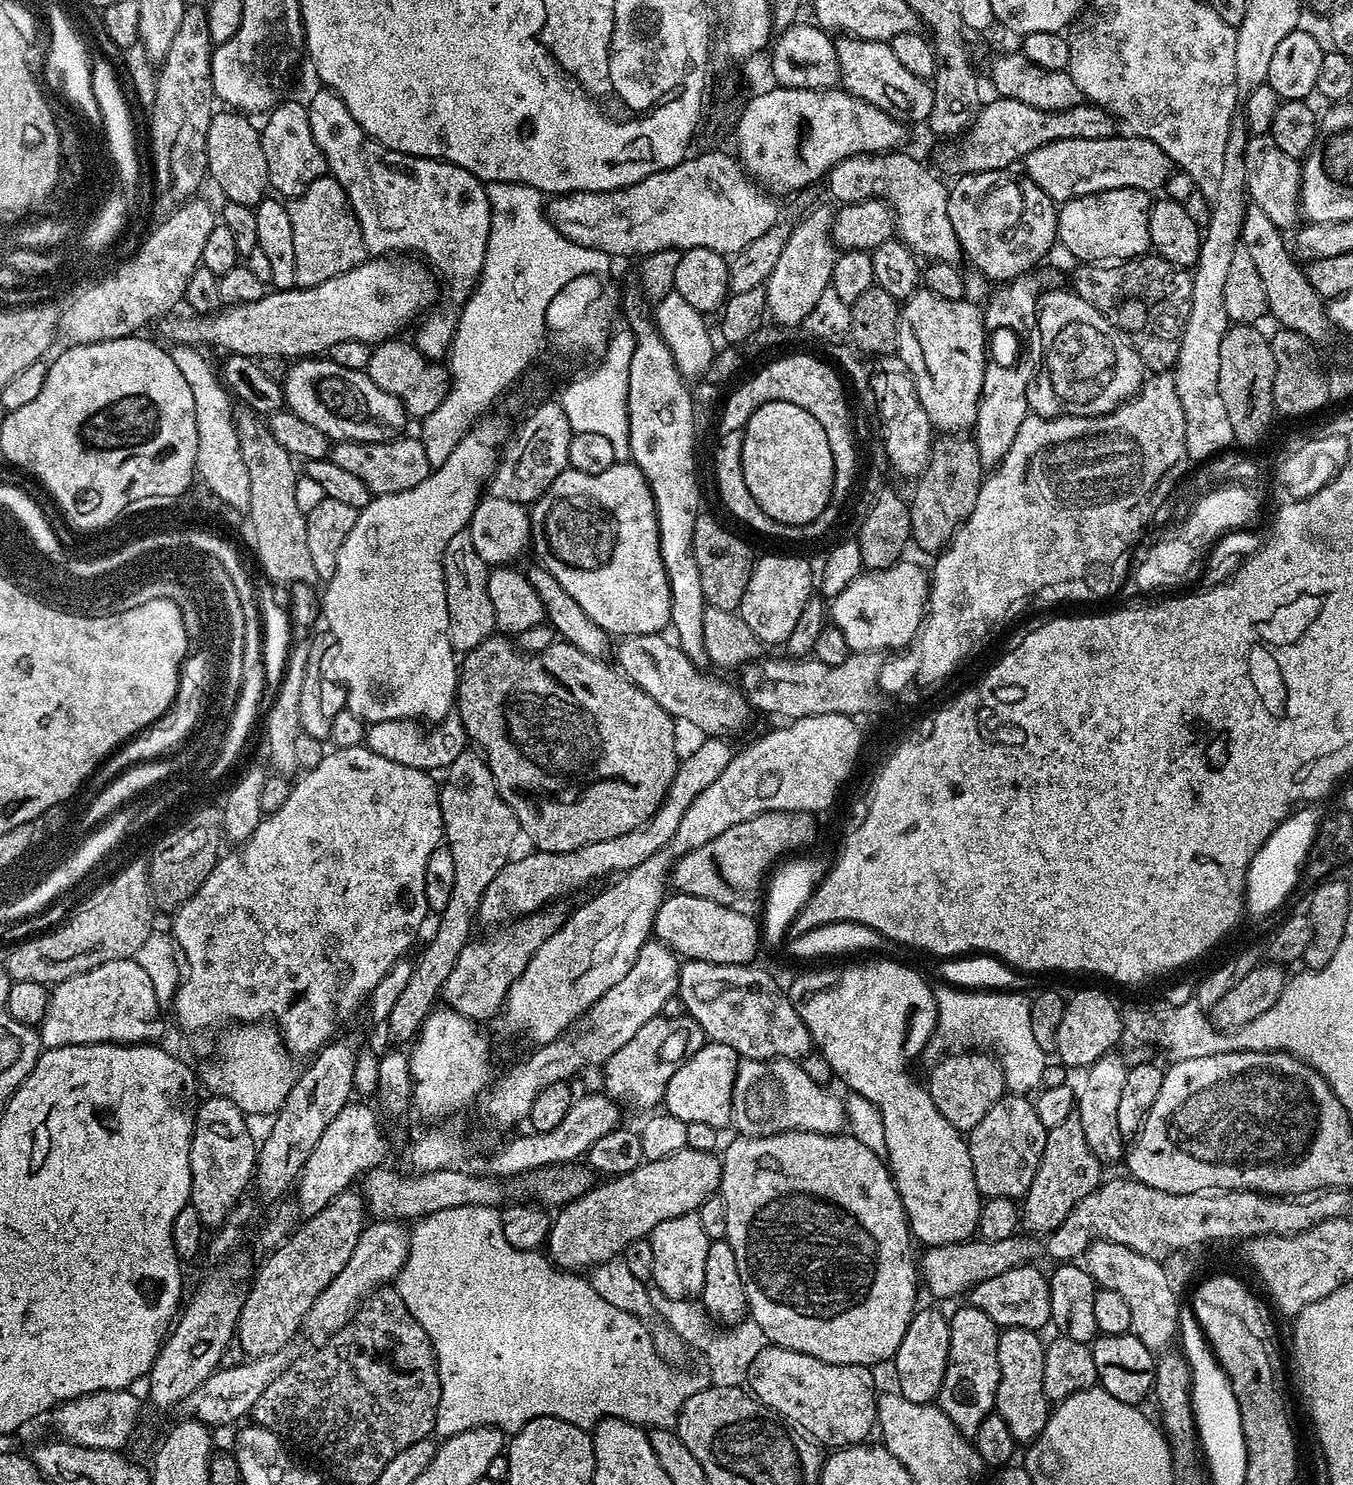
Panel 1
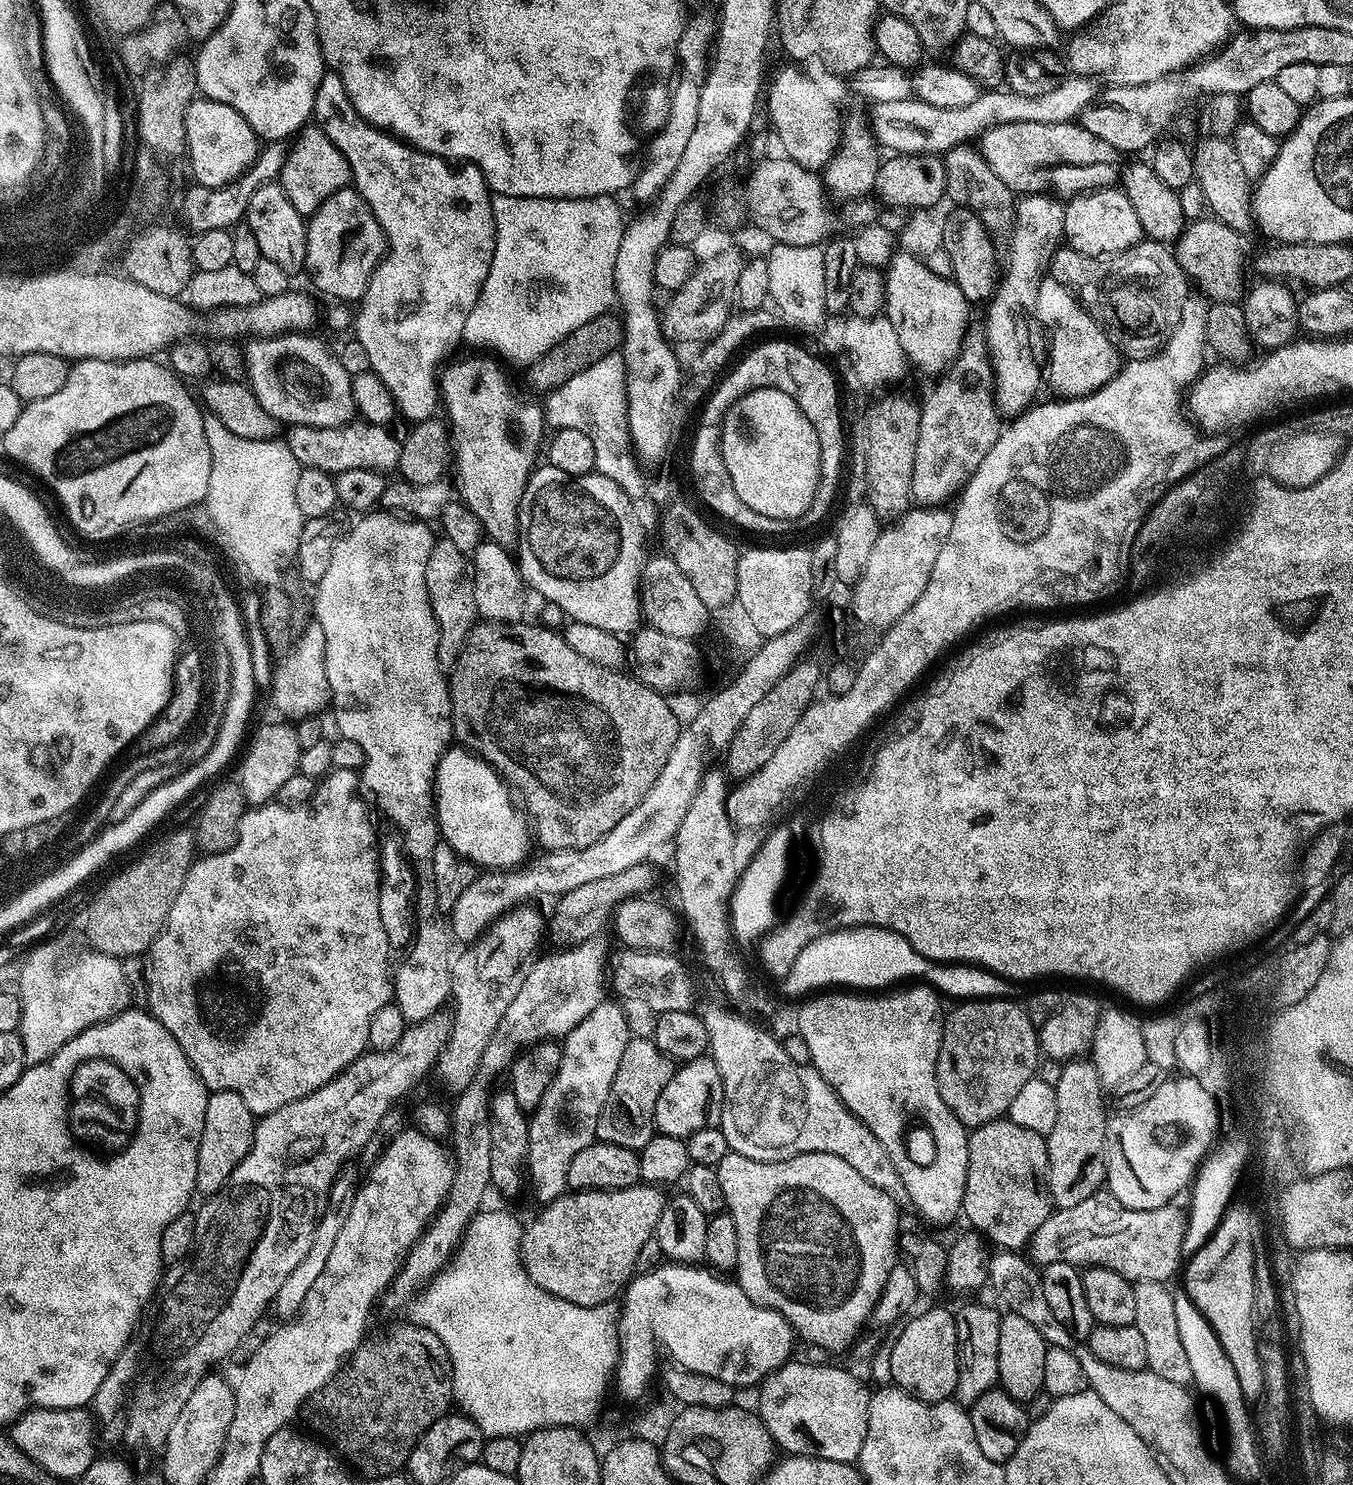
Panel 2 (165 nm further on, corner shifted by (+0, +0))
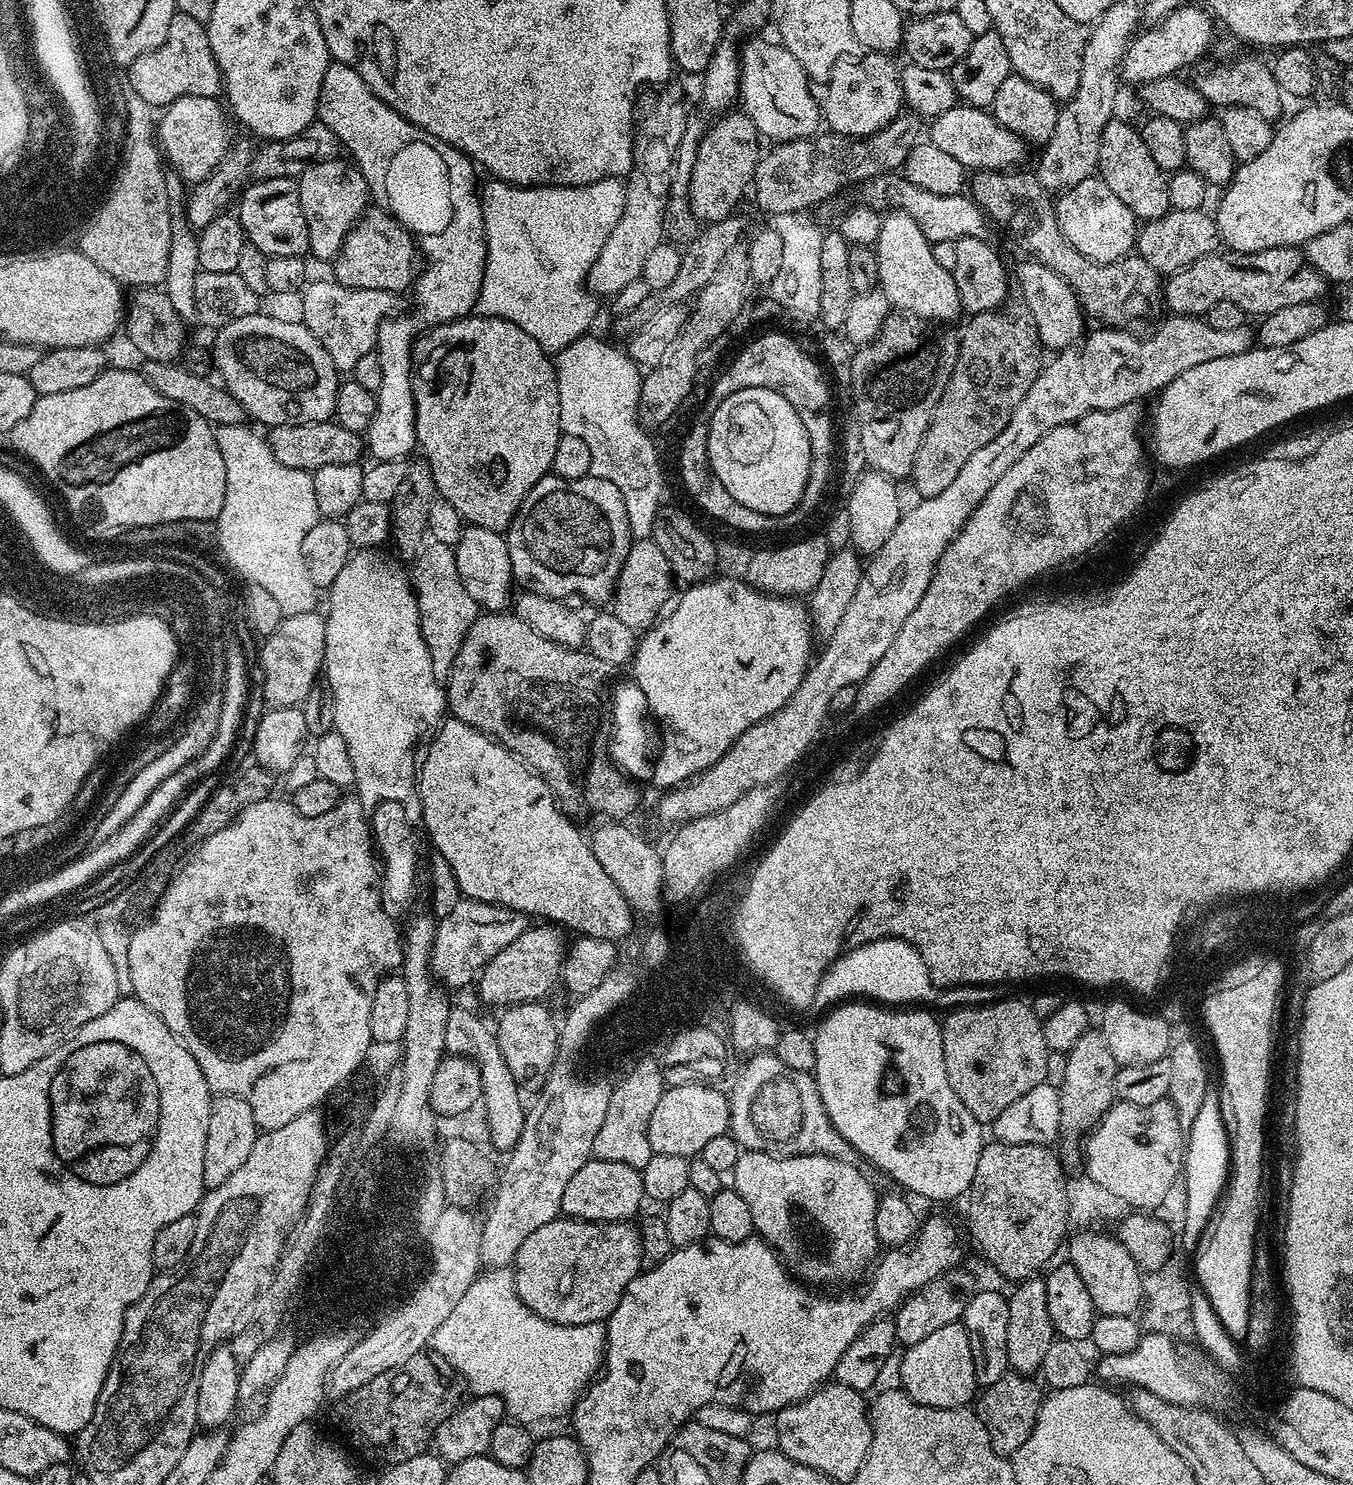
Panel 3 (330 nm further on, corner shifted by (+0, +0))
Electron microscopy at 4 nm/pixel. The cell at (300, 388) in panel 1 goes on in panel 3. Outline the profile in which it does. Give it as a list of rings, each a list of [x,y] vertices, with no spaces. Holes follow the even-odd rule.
[[[257,314],[247,316],[246,318],[238,318],[234,322],[230,322],[226,326],[215,329],[214,336],[216,341],[212,344],[212,360],[216,363],[216,368],[220,371],[219,379],[230,394],[234,394],[234,398],[238,398],[238,402],[242,402],[245,413],[249,417],[252,416],[257,420],[255,423],[268,424],[272,428],[278,426],[286,426],[287,424],[309,424],[310,422],[322,422],[323,420],[332,420],[336,410],[336,392],[340,389],[342,380],[336,371],[334,362],[330,358],[330,354],[326,354],[326,350],[322,346],[322,342],[318,342],[318,338],[314,338],[314,334],[303,322],[296,324],[292,320],[279,320],[276,316],[264,316],[265,314]]]

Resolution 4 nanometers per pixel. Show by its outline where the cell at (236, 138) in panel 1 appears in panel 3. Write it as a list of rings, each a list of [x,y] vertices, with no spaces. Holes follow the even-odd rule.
[[[183,96],[175,100],[173,104],[167,105],[159,116],[159,147],[162,149],[163,157],[170,165],[171,171],[177,172],[180,179],[185,182],[205,180],[233,151],[233,121],[230,119],[225,105],[215,96]]]

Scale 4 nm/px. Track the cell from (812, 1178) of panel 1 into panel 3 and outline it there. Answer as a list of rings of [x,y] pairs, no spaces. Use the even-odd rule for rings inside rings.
[[[741,1151],[730,1171],[730,1184],[750,1210],[753,1233],[779,1255],[791,1275],[805,1285],[821,1284],[824,1287],[821,1289],[832,1290],[828,1288],[852,1284],[864,1271],[865,1275],[877,1259],[876,1248],[881,1247],[874,1230],[878,1192],[872,1189],[871,1182],[858,1169],[856,1164],[847,1164],[838,1158],[818,1154],[771,1156],[765,1152]]]

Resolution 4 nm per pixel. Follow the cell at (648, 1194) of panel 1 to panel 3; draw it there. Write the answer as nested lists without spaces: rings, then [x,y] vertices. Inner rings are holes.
[[[560,1214],[555,1220],[546,1222],[538,1230],[534,1230],[534,1234],[530,1234],[530,1238],[526,1238],[526,1242],[522,1242],[522,1246],[518,1246],[518,1254],[514,1261],[514,1275],[516,1277],[516,1293],[518,1298],[522,1298],[522,1302],[531,1312],[535,1312],[544,1320],[549,1320],[555,1324],[599,1324],[607,1321],[608,1317],[614,1314],[614,1310],[618,1306],[618,1302],[622,1302],[624,1291],[630,1286],[630,1282],[635,1276],[639,1276],[642,1271],[640,1263],[640,1230],[635,1223],[621,1222],[618,1220],[575,1220],[572,1216]]]

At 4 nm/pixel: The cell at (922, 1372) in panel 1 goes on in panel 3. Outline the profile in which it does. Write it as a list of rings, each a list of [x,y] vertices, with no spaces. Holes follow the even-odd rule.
[[[957,1322],[950,1326],[942,1326],[939,1330],[934,1330],[934,1334],[922,1338],[922,1342],[907,1345],[903,1352],[904,1357],[900,1360],[899,1387],[911,1400],[922,1406],[935,1408],[963,1408],[973,1403],[978,1392],[978,1385],[974,1374],[974,1360],[970,1354],[970,1338],[966,1334],[963,1323]]]

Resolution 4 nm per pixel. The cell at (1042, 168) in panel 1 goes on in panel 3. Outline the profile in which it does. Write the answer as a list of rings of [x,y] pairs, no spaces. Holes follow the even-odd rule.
[[[957,106],[938,114],[931,124],[930,142],[945,154],[954,154],[954,158],[962,162],[965,170],[999,172],[1023,165],[1020,163],[1024,160],[1024,137],[998,123],[991,111],[971,106]]]

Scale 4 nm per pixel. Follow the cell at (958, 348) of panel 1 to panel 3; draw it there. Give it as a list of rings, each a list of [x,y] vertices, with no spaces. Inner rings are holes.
[[[903,210],[889,211],[884,216],[884,225],[874,245],[880,275],[878,287],[884,291],[889,305],[897,313],[929,322],[952,320],[962,312],[958,286],[954,286],[951,272],[942,270],[941,264],[935,260],[932,246],[910,214]]]

